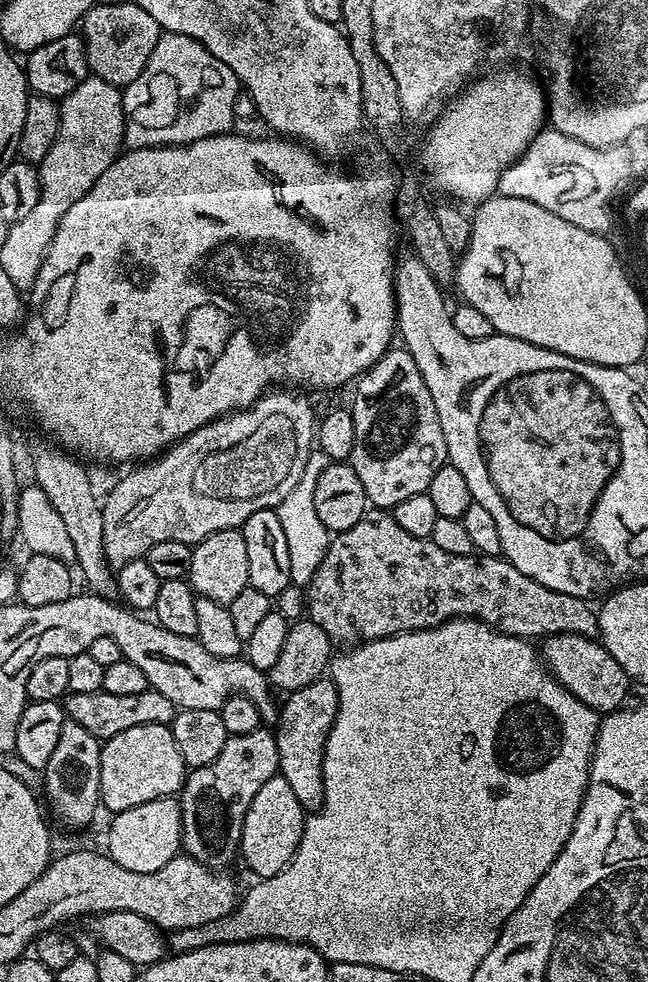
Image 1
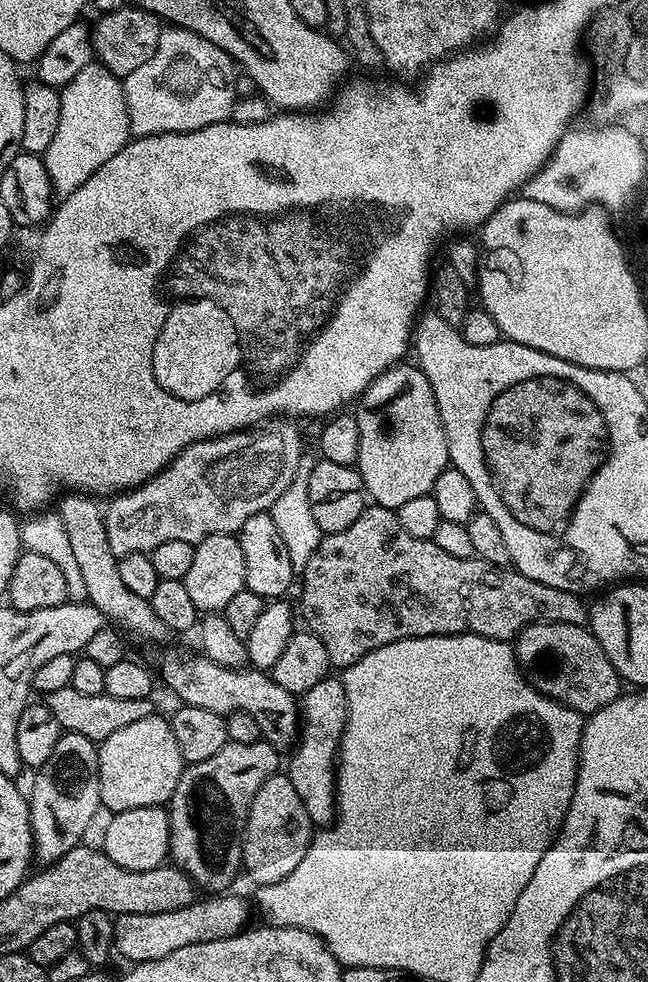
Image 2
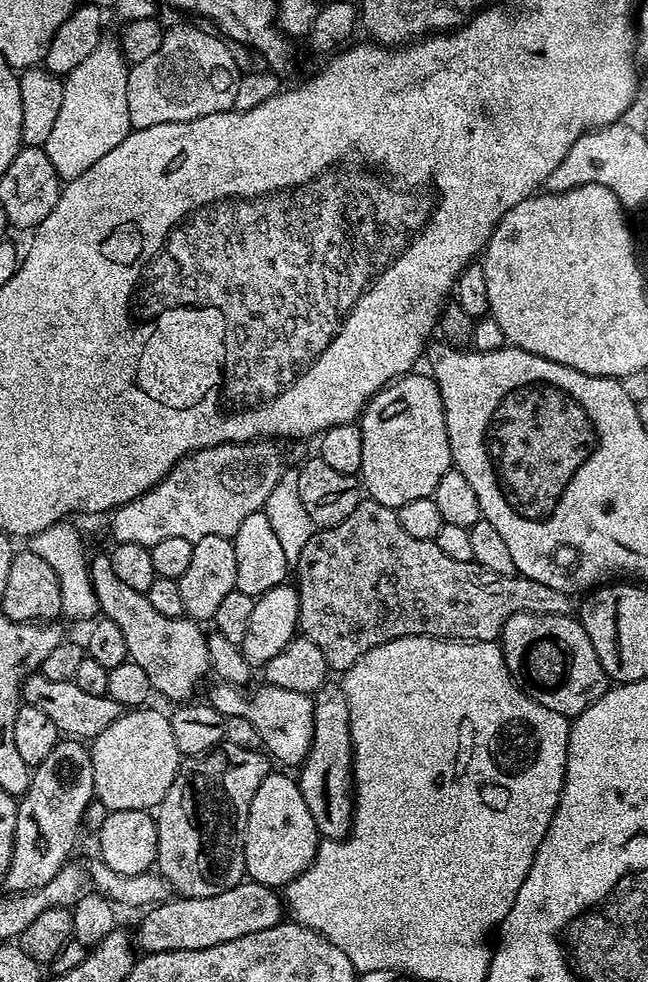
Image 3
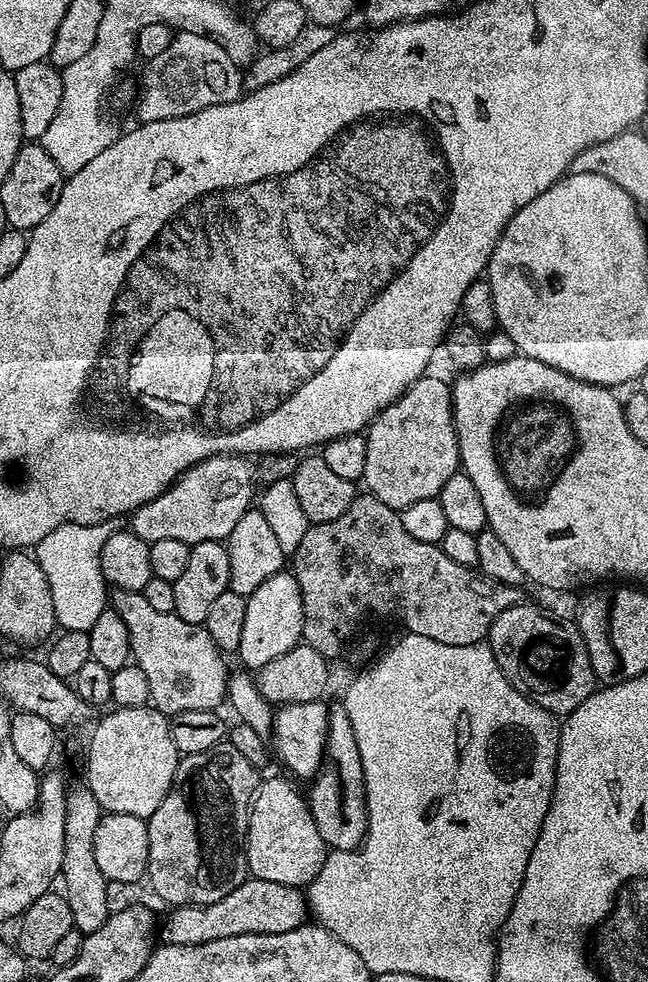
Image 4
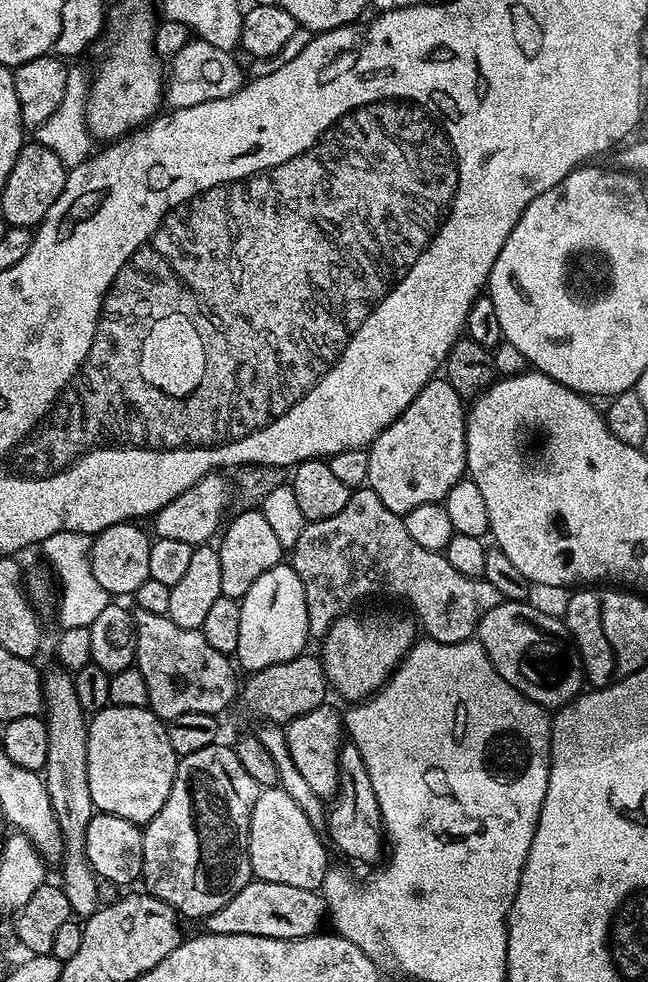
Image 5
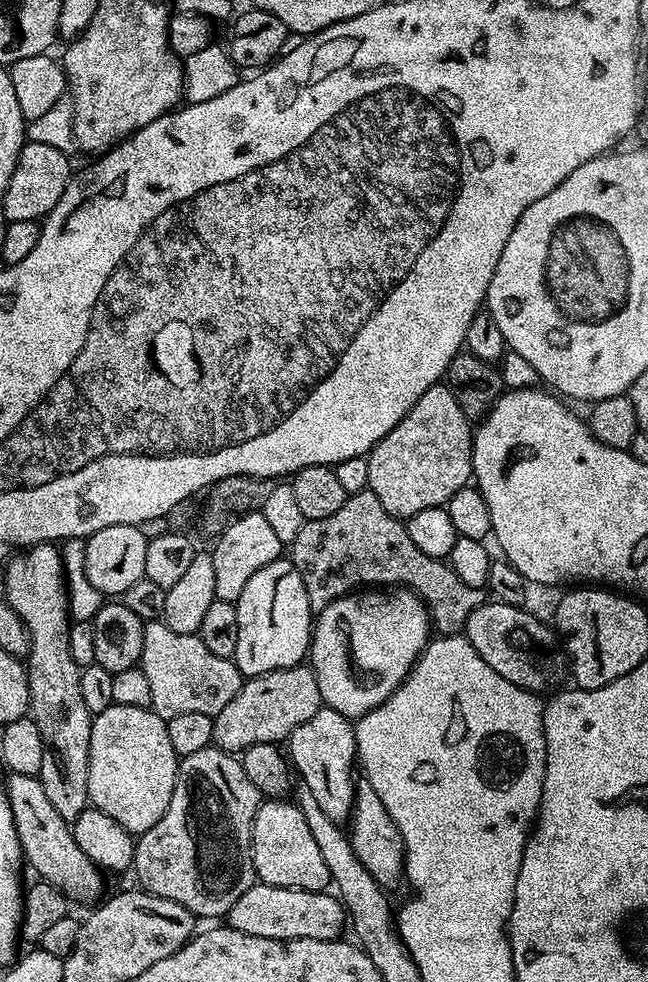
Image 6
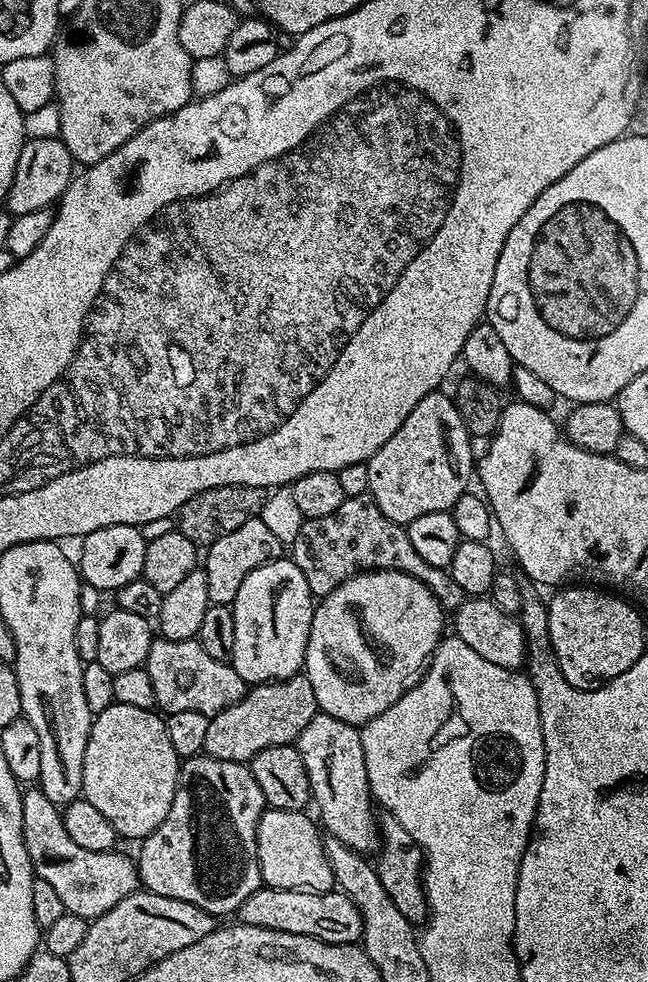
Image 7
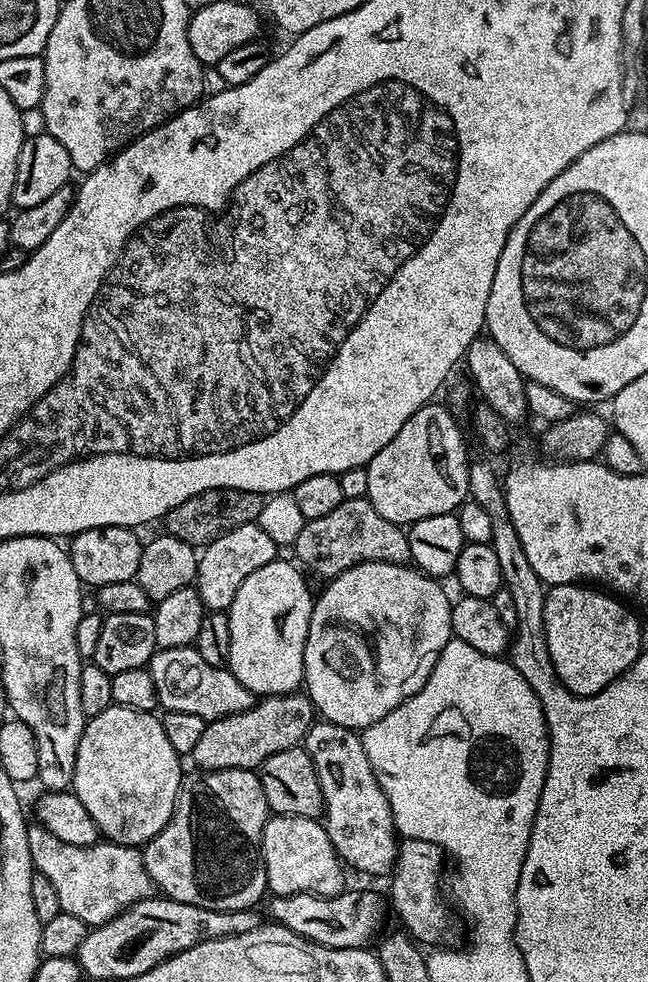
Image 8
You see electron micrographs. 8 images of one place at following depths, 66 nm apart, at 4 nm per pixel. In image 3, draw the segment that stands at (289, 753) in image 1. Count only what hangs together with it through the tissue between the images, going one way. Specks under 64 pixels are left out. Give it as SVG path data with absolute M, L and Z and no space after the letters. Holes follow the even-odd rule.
M325 683L314 694L314 738L303 764L298 768L302 799L314 818L316 831L325 840L342 840L352 831L354 781L352 778L352 735L350 706L339 683Z

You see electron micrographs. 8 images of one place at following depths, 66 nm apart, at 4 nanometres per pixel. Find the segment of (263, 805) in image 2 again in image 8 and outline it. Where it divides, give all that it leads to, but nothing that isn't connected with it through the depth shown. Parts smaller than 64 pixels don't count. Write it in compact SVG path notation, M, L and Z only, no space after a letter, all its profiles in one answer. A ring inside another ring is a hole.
M269 815L262 834L262 854L266 866L268 892L272 896L337 896L345 891L345 865L334 850L328 831L319 819Z

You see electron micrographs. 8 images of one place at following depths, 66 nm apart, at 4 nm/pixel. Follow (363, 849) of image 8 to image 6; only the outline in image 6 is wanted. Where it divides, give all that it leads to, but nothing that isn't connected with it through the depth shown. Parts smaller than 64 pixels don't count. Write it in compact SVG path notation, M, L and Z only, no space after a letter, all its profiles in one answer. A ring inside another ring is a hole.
M321 706L314 718L302 722L302 726L298 726L298 730L294 730L288 737L286 755L298 780L310 786L323 813L337 822L347 821L356 801L357 777L352 776L352 764L354 768L357 759L353 721L338 710Z

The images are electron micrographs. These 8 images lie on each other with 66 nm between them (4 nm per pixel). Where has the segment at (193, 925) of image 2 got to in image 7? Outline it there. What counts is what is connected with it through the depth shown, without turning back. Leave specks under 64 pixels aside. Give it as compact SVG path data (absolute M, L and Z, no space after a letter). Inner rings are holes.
M262 886L238 910L241 924L278 930L286 934L302 934L327 944L356 944L363 934L363 920L358 906L342 891L299 892Z

